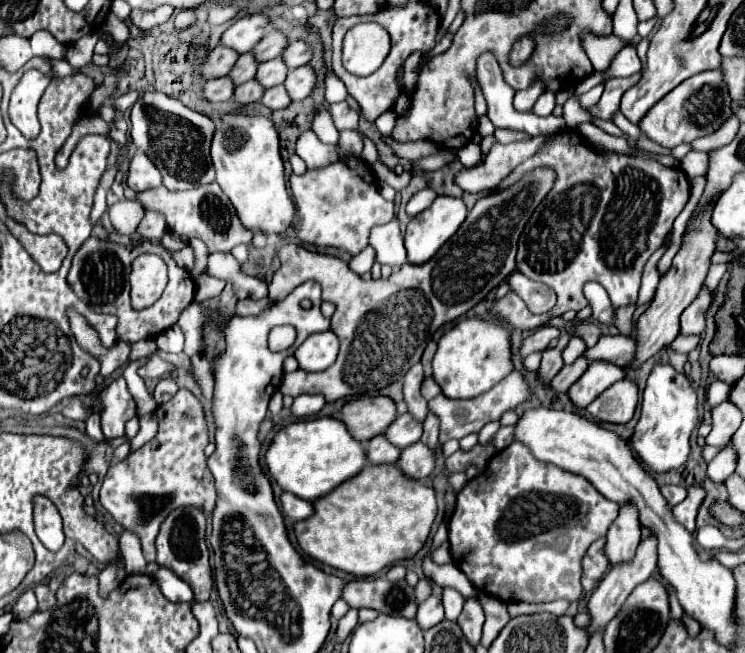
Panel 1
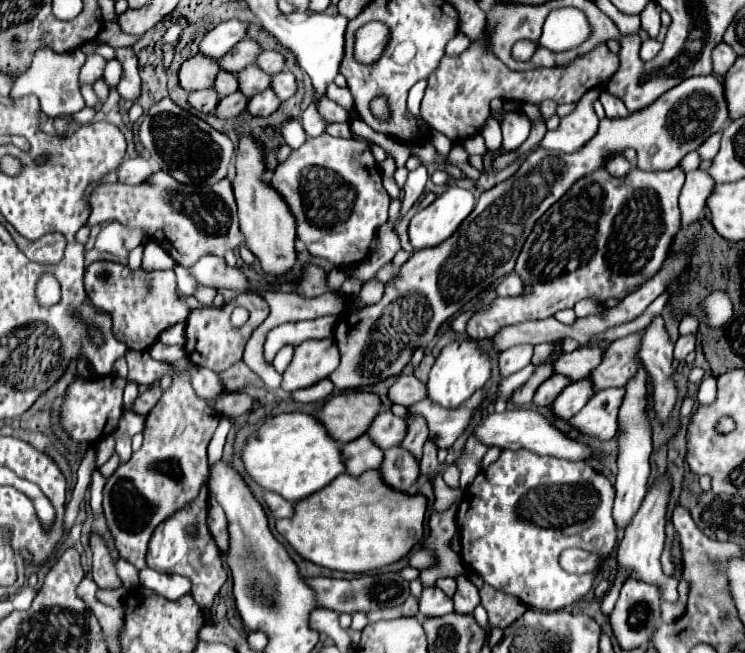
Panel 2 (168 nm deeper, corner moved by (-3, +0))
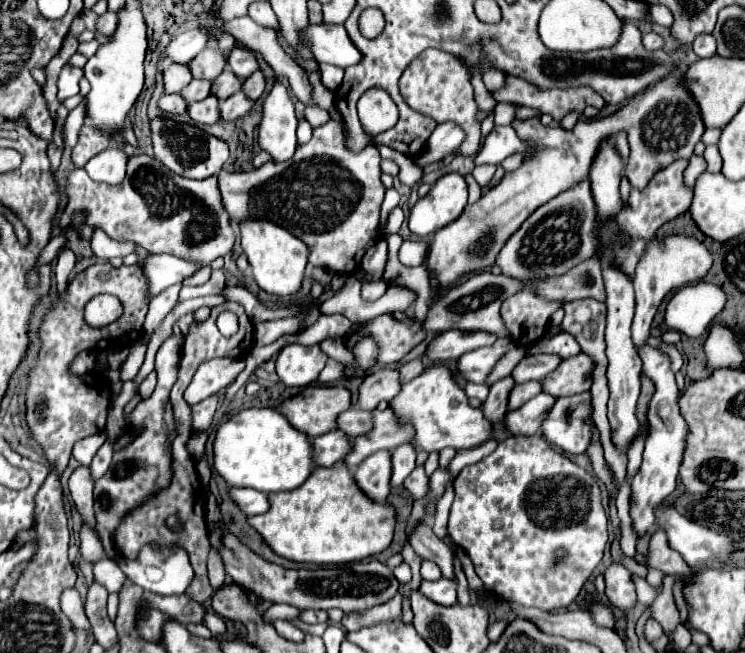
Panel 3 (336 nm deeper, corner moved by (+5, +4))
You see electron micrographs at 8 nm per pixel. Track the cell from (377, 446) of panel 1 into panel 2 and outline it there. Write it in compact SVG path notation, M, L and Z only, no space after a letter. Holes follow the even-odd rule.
M364 435L344 445L344 457L348 457L348 473L358 477L370 469L380 469L384 451L368 435Z

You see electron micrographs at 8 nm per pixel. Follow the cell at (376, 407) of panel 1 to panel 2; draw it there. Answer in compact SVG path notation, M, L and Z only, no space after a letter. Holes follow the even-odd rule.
M346 391L330 397L322 411L318 413L320 421L340 443L350 443L362 437L376 415L380 413L380 397L366 391Z

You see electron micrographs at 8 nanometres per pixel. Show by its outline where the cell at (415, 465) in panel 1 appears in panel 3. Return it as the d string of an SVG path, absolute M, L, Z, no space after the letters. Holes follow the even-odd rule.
M388 451L374 453L372 457L364 459L354 473L356 485L362 489L362 493L368 493L372 501L384 501L390 495L390 457L392 455Z

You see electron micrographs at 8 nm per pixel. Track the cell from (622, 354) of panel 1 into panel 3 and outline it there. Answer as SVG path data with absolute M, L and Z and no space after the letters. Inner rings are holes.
M526 355L510 373L516 385L526 381L542 381L562 361L558 355Z

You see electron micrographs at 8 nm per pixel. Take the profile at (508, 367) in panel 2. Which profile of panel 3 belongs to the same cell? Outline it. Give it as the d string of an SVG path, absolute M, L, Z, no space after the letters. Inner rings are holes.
M498 339L492 347L468 351L458 359L458 373L469 382L485 384L486 377L492 371L492 365L496 365L496 361L512 347L514 347L512 341Z

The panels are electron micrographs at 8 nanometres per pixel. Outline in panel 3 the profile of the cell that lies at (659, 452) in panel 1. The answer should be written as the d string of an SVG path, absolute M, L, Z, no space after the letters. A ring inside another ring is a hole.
M666 235L664 239L652 237L646 243L644 253L636 265L636 275L634 275L636 315L634 315L634 323L632 323L632 341L636 347L646 343L646 339L650 337L650 325L652 325L652 319L654 319L664 295L668 295L672 289L678 289L686 283L704 279L710 267L712 267L712 253L706 249L704 243L696 241L694 237Z

